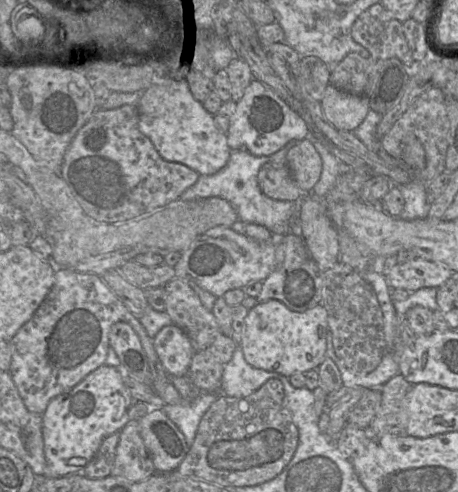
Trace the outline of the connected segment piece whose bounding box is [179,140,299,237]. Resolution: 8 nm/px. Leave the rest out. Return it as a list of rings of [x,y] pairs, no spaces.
[[[290,140],[283,148],[270,156],[255,156],[247,151],[232,151],[223,169],[213,175],[200,175],[197,182],[189,187],[180,200],[205,199],[219,197],[228,201],[236,210],[239,220],[244,223],[256,223],[267,228],[275,237],[292,233],[293,223],[297,223],[297,202],[276,200],[267,197],[261,191],[257,175],[266,163],[286,163],[289,149],[299,140]]]

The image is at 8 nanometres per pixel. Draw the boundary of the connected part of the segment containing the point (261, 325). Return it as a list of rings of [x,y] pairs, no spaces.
[[[270,299],[248,310],[239,346],[251,366],[289,377],[319,367],[327,357],[328,334],[328,314],[322,305],[297,312],[279,300]]]

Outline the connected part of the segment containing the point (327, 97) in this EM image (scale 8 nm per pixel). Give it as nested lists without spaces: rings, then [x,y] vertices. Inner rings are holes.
[[[328,85],[320,101],[327,121],[342,131],[355,130],[370,110],[366,96],[348,93]]]

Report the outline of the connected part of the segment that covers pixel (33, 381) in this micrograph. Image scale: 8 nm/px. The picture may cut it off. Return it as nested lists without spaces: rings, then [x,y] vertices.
[[[71,268],[55,271],[54,283],[32,318],[8,342],[12,352],[9,374],[27,407],[42,415],[50,401],[80,383],[87,375],[106,363],[109,332],[116,322],[129,324],[139,336],[152,374],[152,389],[161,396],[170,374],[163,367],[139,319],[93,273]]]

